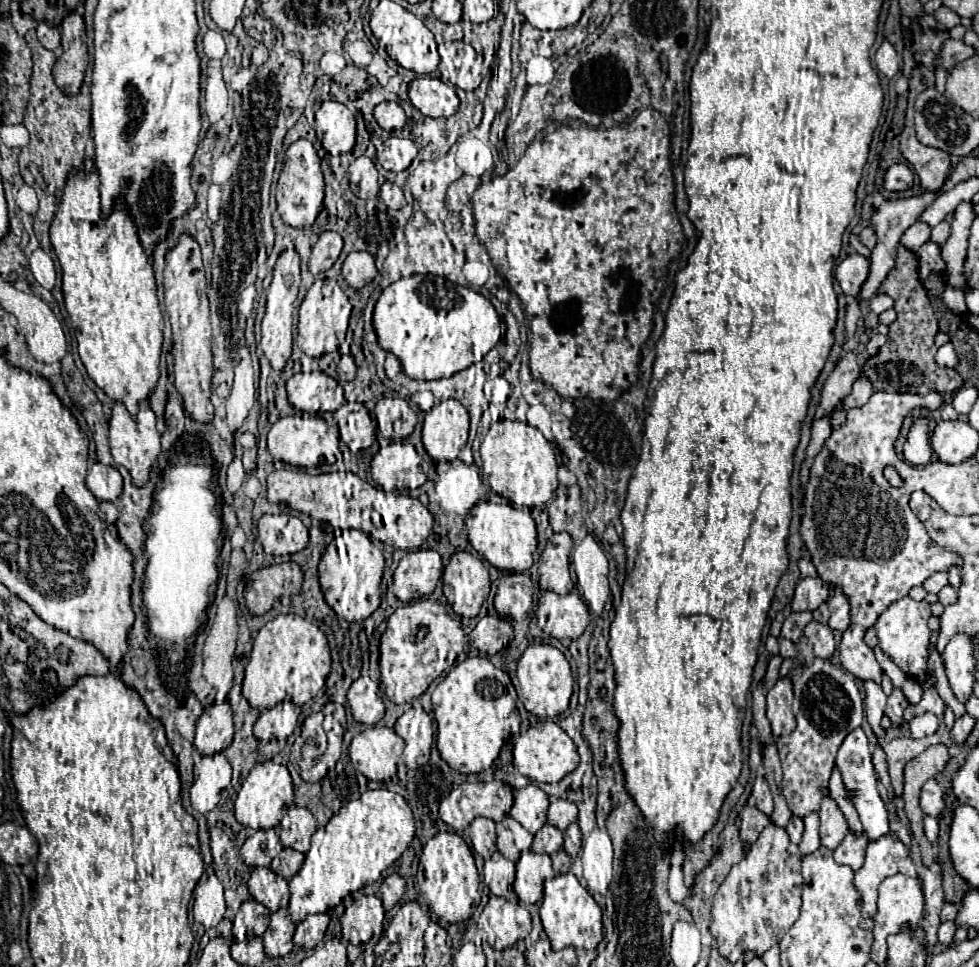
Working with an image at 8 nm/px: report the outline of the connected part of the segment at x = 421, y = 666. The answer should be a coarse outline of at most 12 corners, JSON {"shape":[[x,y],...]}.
{"shape":[[438,600],[398,608],[380,682],[410,702],[456,663],[464,630]]}

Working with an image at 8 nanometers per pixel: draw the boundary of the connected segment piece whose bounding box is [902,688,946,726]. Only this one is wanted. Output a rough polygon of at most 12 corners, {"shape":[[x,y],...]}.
{"shape":[[936,688],[924,690],[918,704],[908,704],[902,726],[914,716],[932,712],[944,716],[946,702]]}

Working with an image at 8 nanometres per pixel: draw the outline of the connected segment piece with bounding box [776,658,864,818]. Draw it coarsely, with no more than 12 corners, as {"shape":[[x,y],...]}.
{"shape":[[816,658],[794,670],[782,794],[818,810],[836,752],[864,720],[854,676]]}

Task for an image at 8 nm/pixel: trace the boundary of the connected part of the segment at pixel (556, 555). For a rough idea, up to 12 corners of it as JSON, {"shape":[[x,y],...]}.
{"shape":[[552,534],[538,562],[539,586],[574,590],[568,570],[572,538]]}

